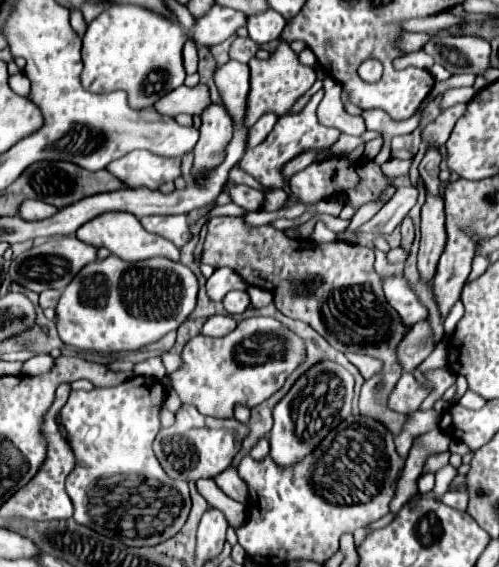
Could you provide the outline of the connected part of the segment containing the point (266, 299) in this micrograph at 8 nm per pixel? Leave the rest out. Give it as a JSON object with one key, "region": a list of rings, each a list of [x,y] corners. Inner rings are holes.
{"region":[[[248,286],[248,294],[250,294],[250,298],[252,298],[252,306],[254,306],[254,308],[264,308],[264,306],[272,304],[272,300],[274,300],[274,296],[272,296],[270,292],[262,290],[262,288],[252,288],[252,286]]]}

